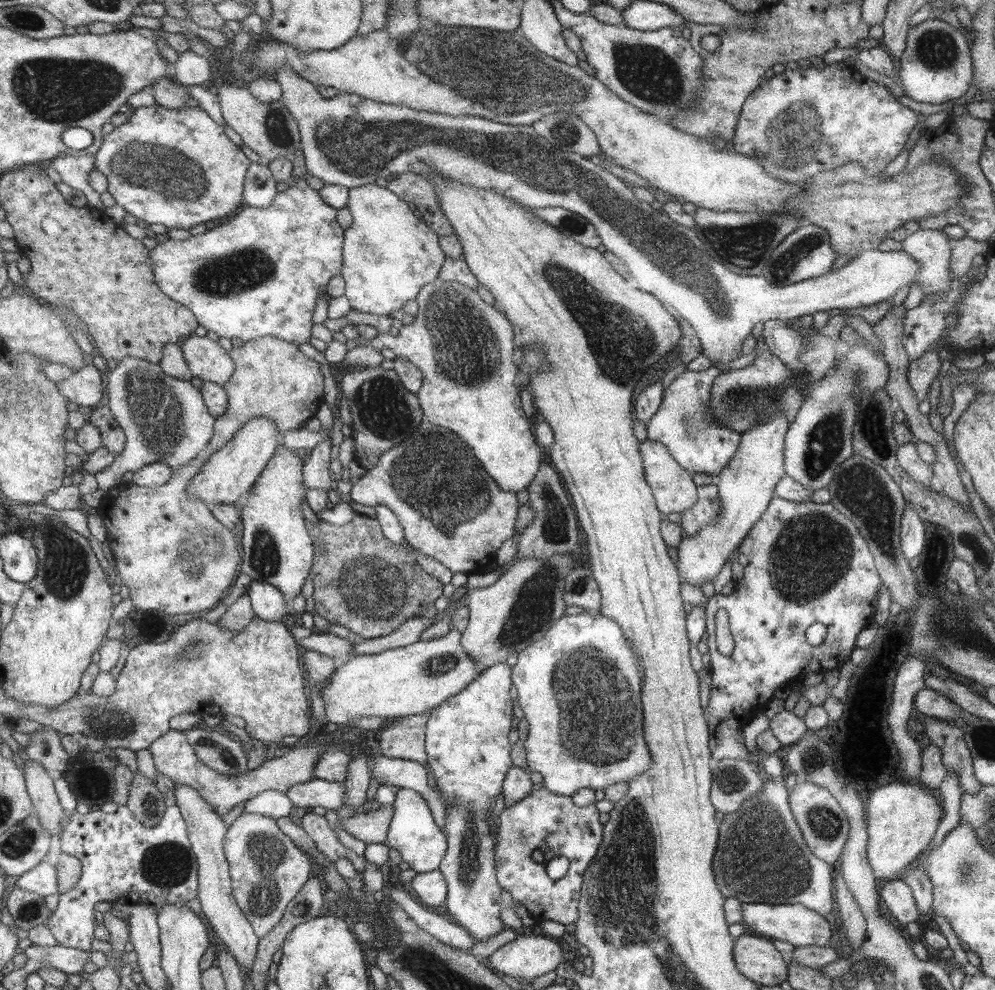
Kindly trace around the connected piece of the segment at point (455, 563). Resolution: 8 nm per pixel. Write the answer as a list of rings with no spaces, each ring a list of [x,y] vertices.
[[[427,418],[409,439],[386,452],[377,467],[352,484],[349,500],[389,507],[404,526],[411,547],[440,560],[451,572],[467,575],[482,573],[495,561],[503,540],[513,534],[518,514],[515,493],[499,488],[470,444]]]

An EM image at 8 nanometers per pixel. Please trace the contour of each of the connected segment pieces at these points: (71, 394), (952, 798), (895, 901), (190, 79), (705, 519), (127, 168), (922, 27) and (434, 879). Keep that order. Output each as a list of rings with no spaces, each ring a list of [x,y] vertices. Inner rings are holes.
[[[87,365],[57,385],[67,400],[87,411],[94,409],[103,398],[103,376],[94,365]]]
[[[946,772],[941,784],[937,788],[939,802],[943,804],[943,819],[931,839],[930,846],[941,844],[943,837],[949,830],[959,823],[960,798],[962,790],[958,787],[956,776],[952,772]]]
[[[891,878],[879,881],[877,885],[878,897],[899,924],[909,924],[918,919],[910,888],[901,879]]]
[[[190,50],[180,53],[172,78],[184,86],[205,84],[211,78],[211,62]]]
[[[715,483],[697,487],[697,502],[693,507],[680,513],[678,524],[684,536],[695,536],[704,524],[714,524],[722,508]]]
[[[161,105],[132,109],[129,113],[128,121],[123,124],[121,128],[116,128],[105,135],[102,147],[99,149],[99,152],[97,152],[96,157],[96,169],[103,172],[109,179],[108,192],[115,199],[116,203],[123,207],[130,215],[135,217],[140,224],[158,224],[163,225],[168,230],[176,228],[186,231],[197,226],[197,224],[225,218],[225,216],[229,216],[231,212],[235,212],[241,204],[244,204],[245,182],[249,167],[252,163],[252,161],[243,153],[241,146],[237,146],[235,142],[231,142],[229,136],[225,134],[225,130],[223,130],[223,125],[219,125],[215,120],[212,120],[211,116],[209,116],[203,108],[183,107],[171,110]]]
[[[928,18],[908,30],[896,73],[903,94],[915,102],[943,104],[955,100],[965,94],[974,75],[969,44],[965,36],[951,25],[941,19]]]
[[[440,868],[416,874],[411,885],[416,898],[426,907],[443,911],[448,899],[448,882]]]

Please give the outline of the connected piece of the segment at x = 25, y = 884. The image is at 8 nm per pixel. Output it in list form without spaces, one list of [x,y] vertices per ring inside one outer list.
[[[42,862],[33,870],[26,872],[24,876],[19,877],[15,886],[40,894],[49,896],[49,894],[59,894],[58,869],[47,862]]]

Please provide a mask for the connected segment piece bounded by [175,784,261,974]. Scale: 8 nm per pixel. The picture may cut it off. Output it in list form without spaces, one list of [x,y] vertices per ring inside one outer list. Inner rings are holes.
[[[176,784],[175,796],[176,806],[181,809],[181,813],[185,817],[184,821],[188,828],[188,835],[200,864],[198,900],[201,904],[201,911],[205,914],[205,920],[210,923],[220,940],[228,946],[241,968],[245,970],[245,974],[251,972],[255,959],[257,959],[261,938],[257,936],[254,925],[251,924],[246,913],[242,911],[234,895],[230,861],[224,847],[226,834],[228,833],[227,826],[225,826],[223,818],[207,804],[202,798],[202,793],[196,788],[185,784]]]

